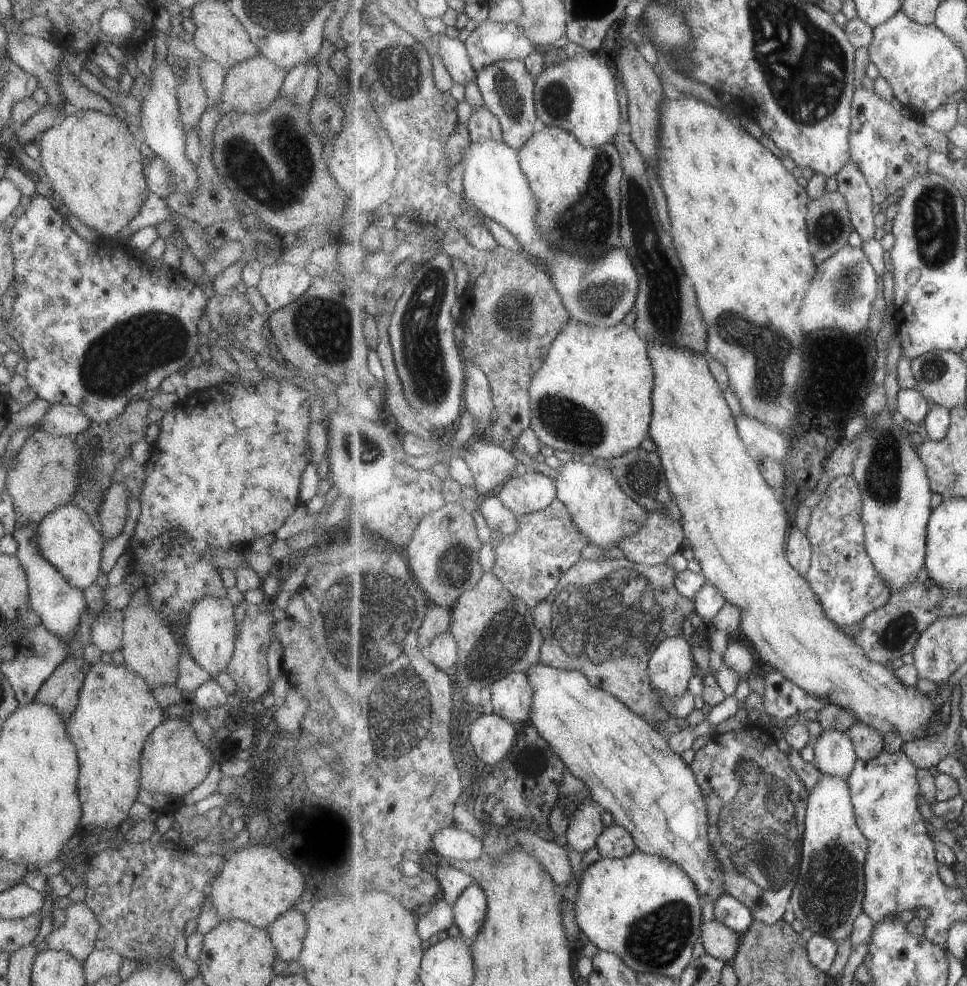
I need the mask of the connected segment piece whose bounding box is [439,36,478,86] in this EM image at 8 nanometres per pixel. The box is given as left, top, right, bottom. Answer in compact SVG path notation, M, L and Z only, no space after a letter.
M447 36L447 38L441 40L441 44L443 46L439 48L439 54L455 83L467 86L471 78L478 78L478 72L471 64L465 42L458 40L457 36Z

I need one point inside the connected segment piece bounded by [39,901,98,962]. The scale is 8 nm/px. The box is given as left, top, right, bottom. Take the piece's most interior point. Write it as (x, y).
(76, 936)

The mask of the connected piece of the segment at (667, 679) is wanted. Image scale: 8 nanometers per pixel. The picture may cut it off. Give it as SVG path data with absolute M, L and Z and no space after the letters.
M685 636L667 637L650 659L649 674L654 690L669 696L683 696L689 690L697 666Z

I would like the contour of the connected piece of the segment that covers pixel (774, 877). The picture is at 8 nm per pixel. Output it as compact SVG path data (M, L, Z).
M747 723L738 730L713 735L700 748L690 764L698 776L699 784L706 796L710 824L708 832L711 842L724 864L726 892L746 904L755 921L772 925L787 912L787 904L799 880L804 838L806 812L810 793L799 774L793 770L788 754L777 746L778 740L769 729Z

